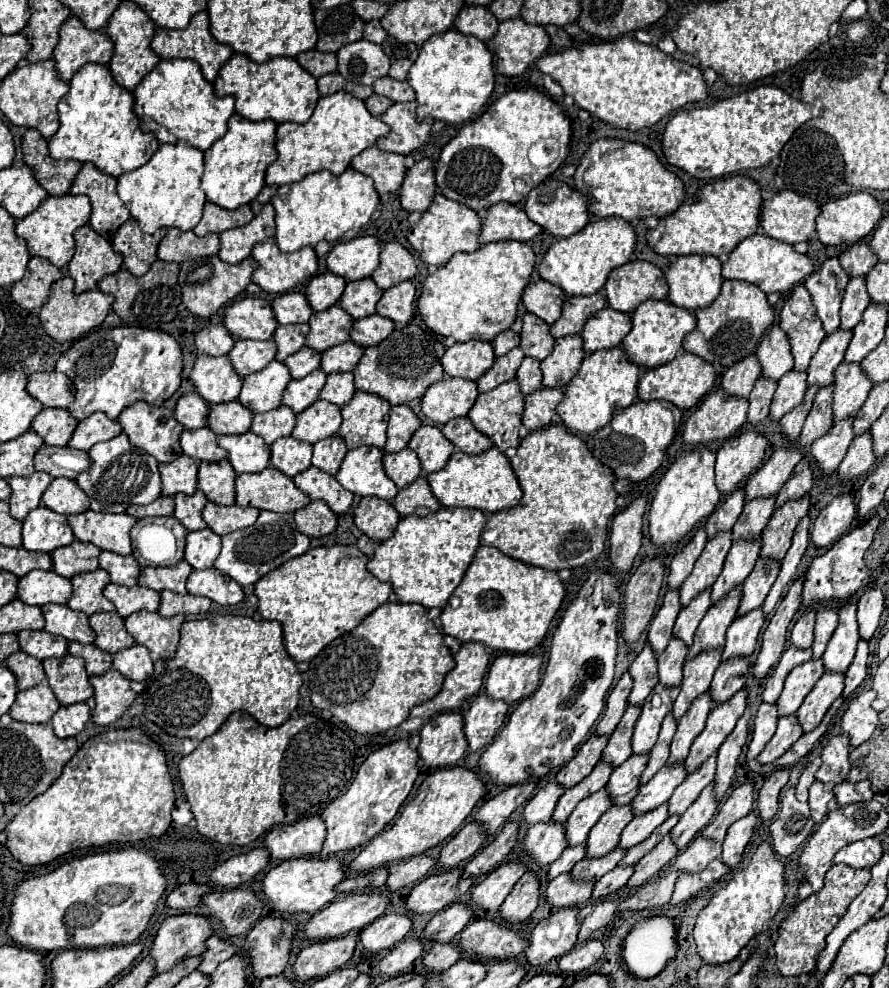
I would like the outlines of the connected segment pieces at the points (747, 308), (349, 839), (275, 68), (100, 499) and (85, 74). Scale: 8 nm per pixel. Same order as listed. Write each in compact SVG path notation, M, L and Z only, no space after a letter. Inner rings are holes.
M724 280L720 296L710 306L696 310L694 316L696 328L684 336L682 348L710 364L726 368L742 360L742 356L754 354L762 334L770 328L770 324L774 324L774 312L766 300L766 294L758 286L738 280Z
M398 740L372 752L356 772L346 794L338 796L322 814L326 822L326 842L322 856L338 854L346 848L356 848L378 836L398 814L402 802L408 798L414 780L418 778L418 750L410 748L408 740Z
M234 54L218 72L214 80L216 96L234 96L236 112L246 120L274 120L274 122L306 122L318 102L316 78L310 76L294 58L274 58L262 64Z
M120 434L108 442L98 442L88 450L92 466L76 478L76 484L90 498L90 510L122 514L132 504L150 504L160 496L160 472L158 462L148 452L132 446L126 434ZM106 508L106 510L98 510Z
M82 66L68 82L68 88L68 94L58 102L60 128L48 140L52 158L90 162L100 172L114 178L150 160L150 156L158 148L158 140L138 128L138 118L132 110L132 94L116 84L116 80L108 72L108 66Z

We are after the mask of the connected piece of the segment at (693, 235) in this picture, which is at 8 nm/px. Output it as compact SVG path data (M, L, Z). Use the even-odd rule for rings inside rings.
M728 176L706 184L692 204L682 204L674 214L660 218L656 228L646 232L648 246L662 256L682 254L712 254L724 256L732 252L738 242L752 236L760 222L760 188L746 176Z

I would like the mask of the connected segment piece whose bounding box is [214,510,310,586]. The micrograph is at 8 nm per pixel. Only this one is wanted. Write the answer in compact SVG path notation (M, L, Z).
M264 510L252 526L222 536L222 550L214 562L214 568L236 580L240 586L250 586L264 574L282 566L286 560L304 554L308 548L310 538L296 528L294 514L274 514Z

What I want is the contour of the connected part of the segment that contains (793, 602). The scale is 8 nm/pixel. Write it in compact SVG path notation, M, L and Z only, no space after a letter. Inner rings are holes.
M800 574L792 586L788 588L786 596L782 598L782 602L778 604L774 616L770 618L764 634L762 634L762 648L754 666L754 674L756 678L764 678L768 674L768 670L778 662L780 654L784 652L786 646L786 632L788 626L792 622L794 612L800 608L800 600L802 600L802 582L804 582L806 574Z

